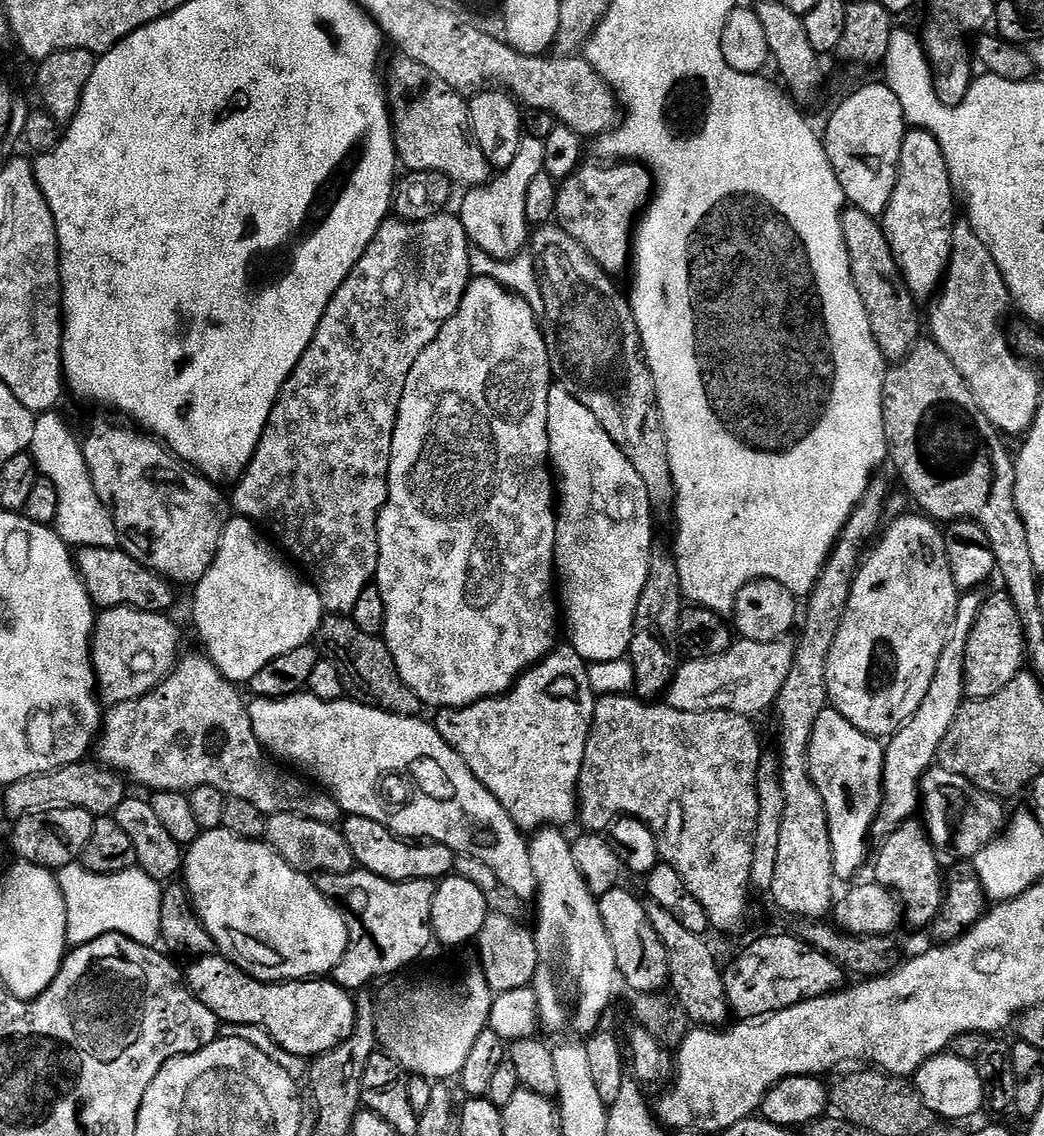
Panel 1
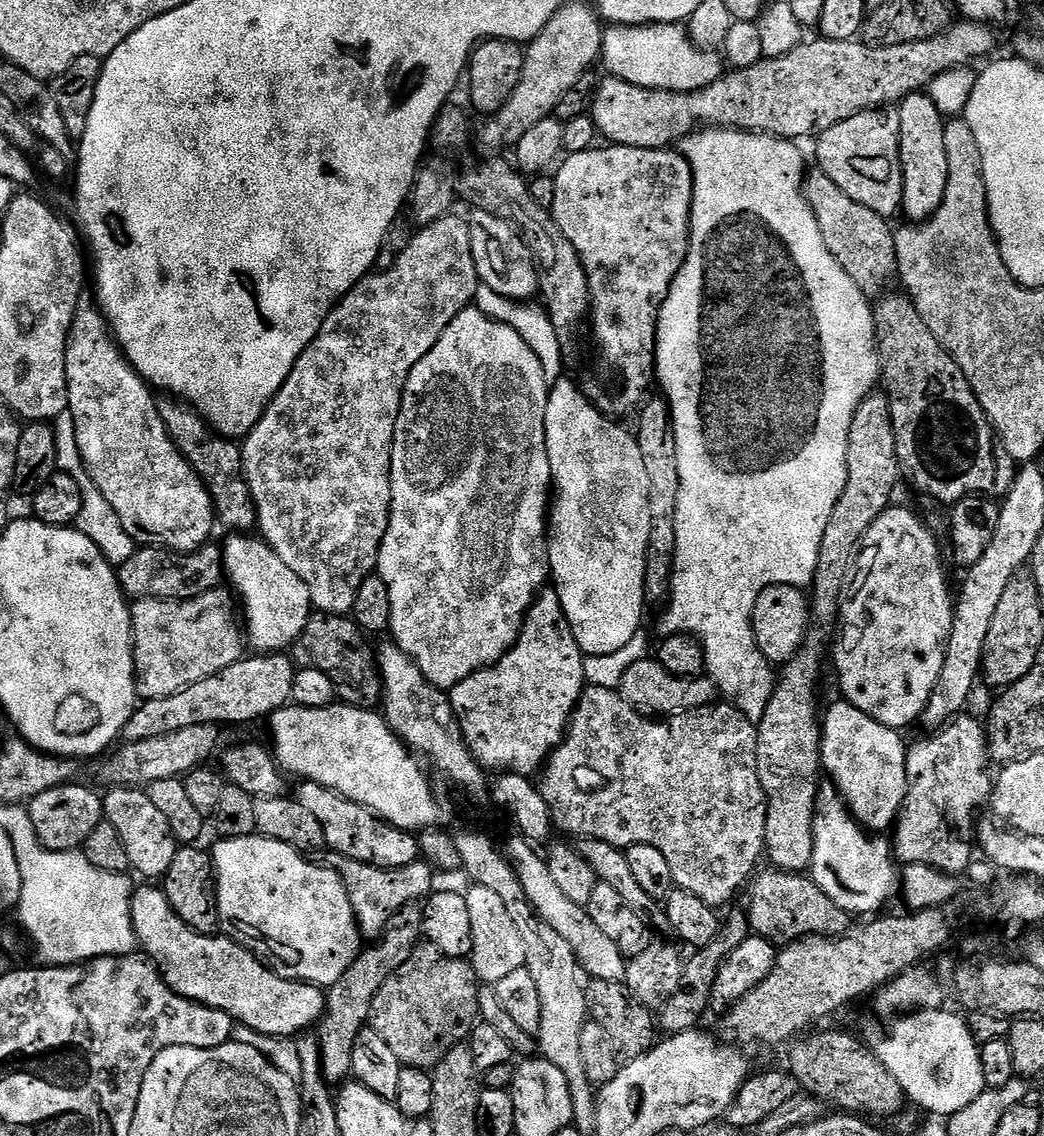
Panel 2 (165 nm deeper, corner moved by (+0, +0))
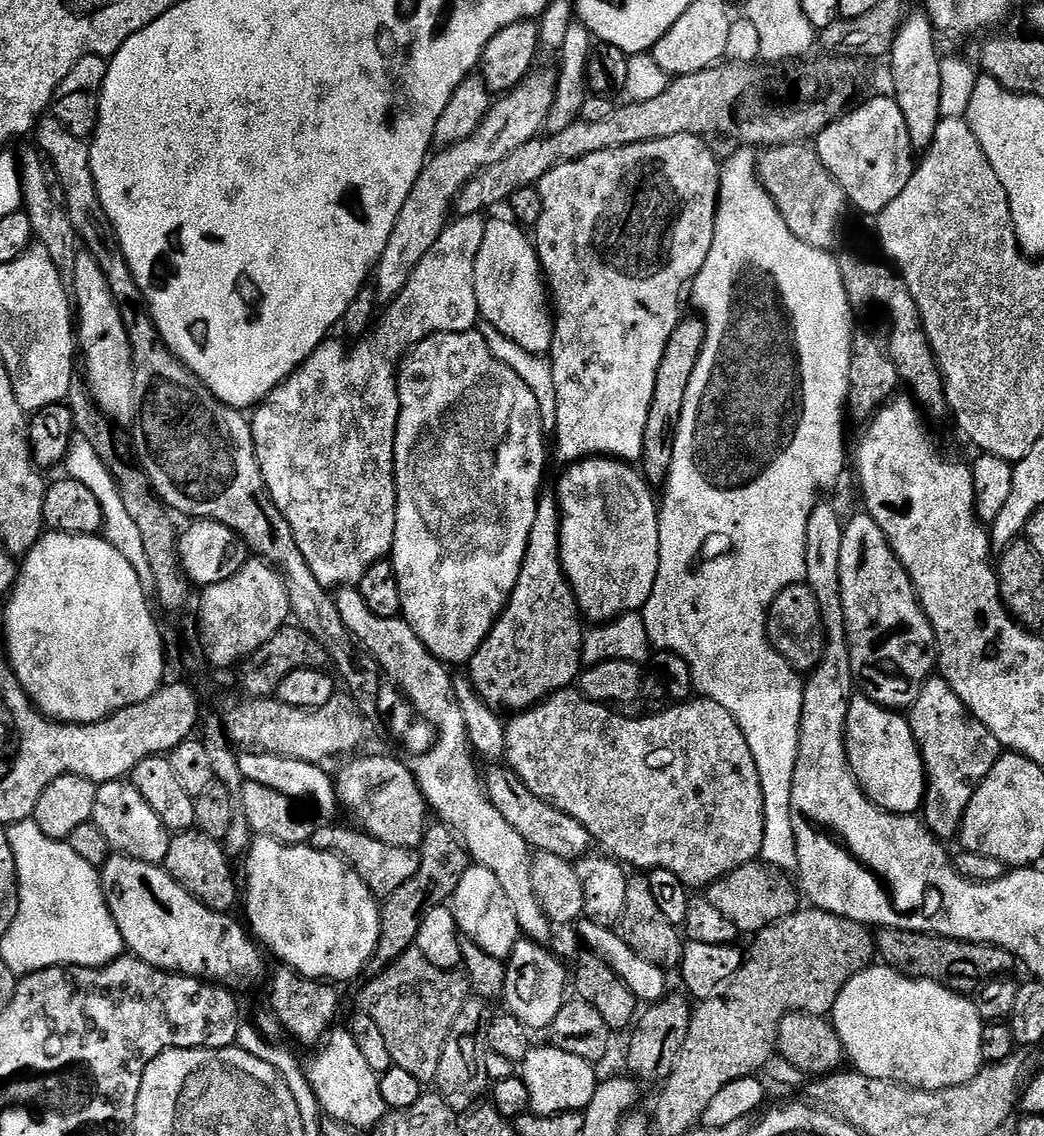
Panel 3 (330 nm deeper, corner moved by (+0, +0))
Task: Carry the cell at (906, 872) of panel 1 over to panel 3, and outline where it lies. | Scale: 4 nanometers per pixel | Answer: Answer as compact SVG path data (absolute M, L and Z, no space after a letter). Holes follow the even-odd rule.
M943 678L929 679L906 719L924 760L926 793L922 819L933 836L948 842L959 833L978 786L994 770L994 762L1002 755L1000 743L982 721L972 716L962 698L954 694Z

